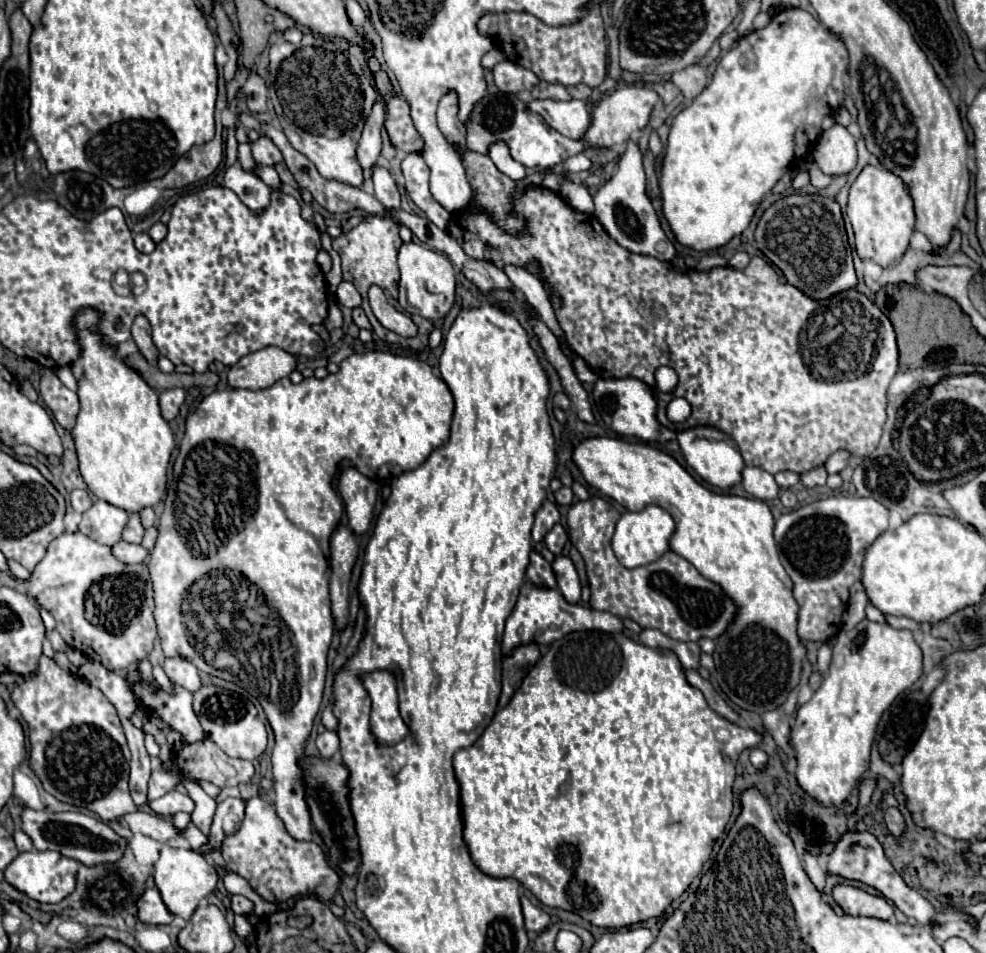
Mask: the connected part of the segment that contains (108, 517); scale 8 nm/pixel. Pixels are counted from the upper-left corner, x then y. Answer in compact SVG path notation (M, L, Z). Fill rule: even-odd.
M96 500L84 514L78 530L88 538L104 546L114 546L122 538L122 530L128 522L128 512L116 508L104 500Z

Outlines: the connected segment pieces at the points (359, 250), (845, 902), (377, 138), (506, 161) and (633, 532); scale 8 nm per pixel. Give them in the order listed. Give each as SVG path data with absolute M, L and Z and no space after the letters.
M356 216L356 218L350 218L344 226L342 226L342 234L336 238L336 240L332 240L332 248L338 252L338 256L340 256L340 260L342 260L342 274L344 274L344 280L348 280L348 282L352 282L354 286L356 286L356 290L362 294L362 298L364 298L364 302L366 302L366 292L368 292L368 288L372 286L372 284L378 284L384 292L386 292L386 296L388 296L388 300L398 308L398 310L402 310L400 306L398 306L398 278L400 278L400 272L398 272L398 264L396 264L396 256L398 256L398 248L402 246L402 240L400 240L400 236L398 236L398 222L394 222L392 218L382 218L382 216Z
M836 886L832 892L836 904L850 916L872 916L880 920L890 920L894 916L894 908L886 898L872 896L860 888L852 886Z
M378 100L372 108L372 114L364 126L360 144L358 144L358 162L364 170L376 166L382 150L382 128L384 128L384 106Z
M496 142L490 146L490 158L494 160L496 168L500 172L504 172L506 176L510 176L512 180L522 180L526 176L526 168L510 156L504 142Z
M648 506L642 512L626 512L616 524L616 532L612 538L614 554L620 560L620 564L626 568L646 566L650 562L656 562L664 552L670 550L670 538L674 530L676 530L676 522L660 506Z

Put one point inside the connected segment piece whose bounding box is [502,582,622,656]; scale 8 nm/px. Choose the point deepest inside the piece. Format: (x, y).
(541, 614)

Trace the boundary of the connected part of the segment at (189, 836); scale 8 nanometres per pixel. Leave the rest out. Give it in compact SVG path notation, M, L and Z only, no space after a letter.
M190 822L188 826L186 826L186 832L184 832L184 838L188 840L188 844L190 844L190 848L192 850L198 850L204 842L206 842L206 836Z

